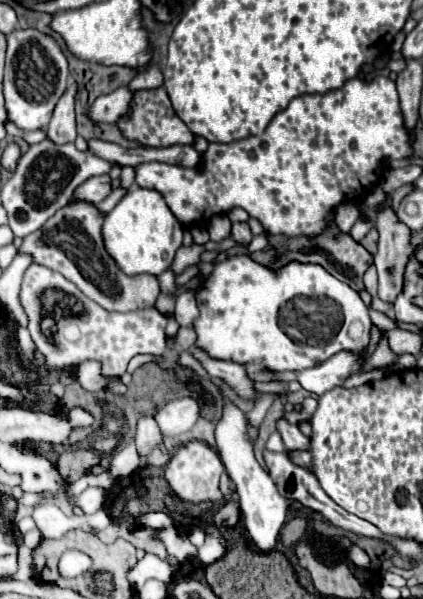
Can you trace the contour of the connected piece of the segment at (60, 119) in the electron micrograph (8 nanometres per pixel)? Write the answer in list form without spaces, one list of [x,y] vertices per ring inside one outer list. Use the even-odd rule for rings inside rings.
[[[70,82],[64,96],[54,108],[52,120],[48,124],[48,138],[56,144],[66,144],[76,140],[76,122],[74,122],[74,98],[78,92],[78,84]]]

